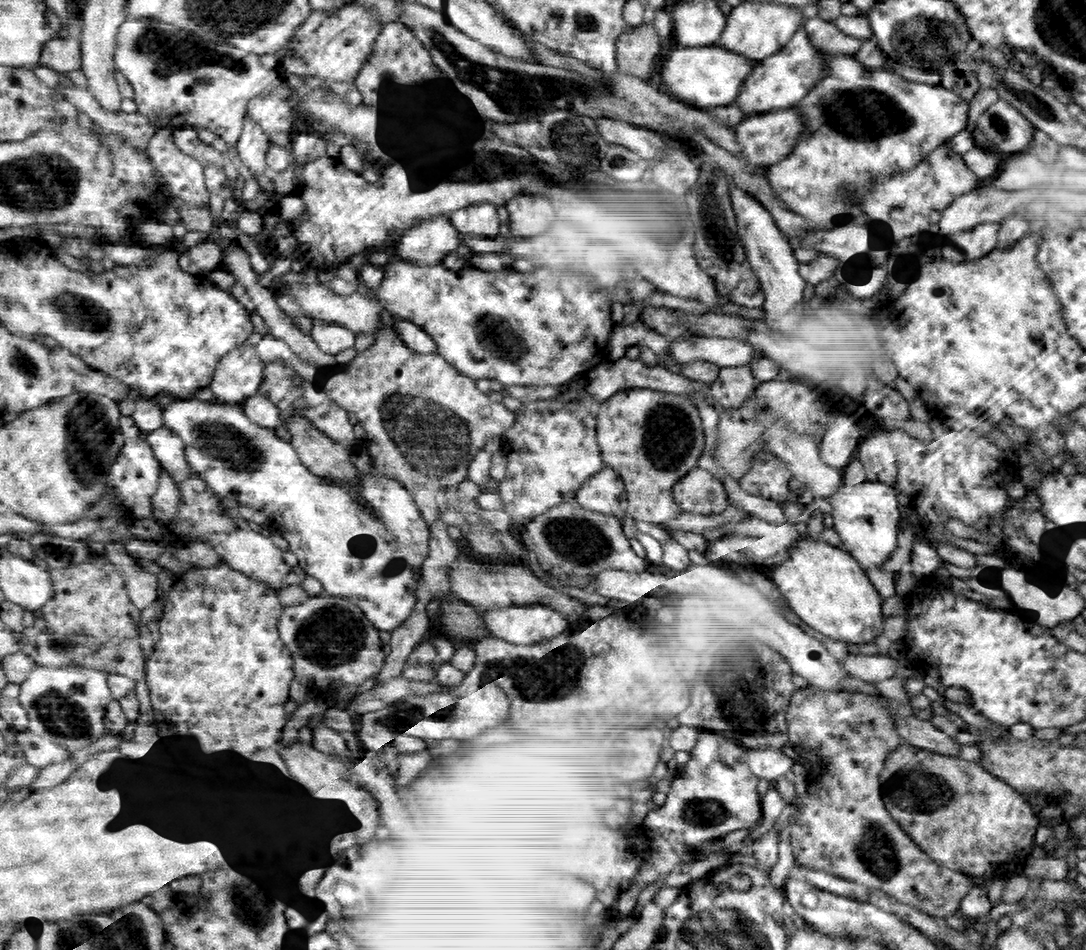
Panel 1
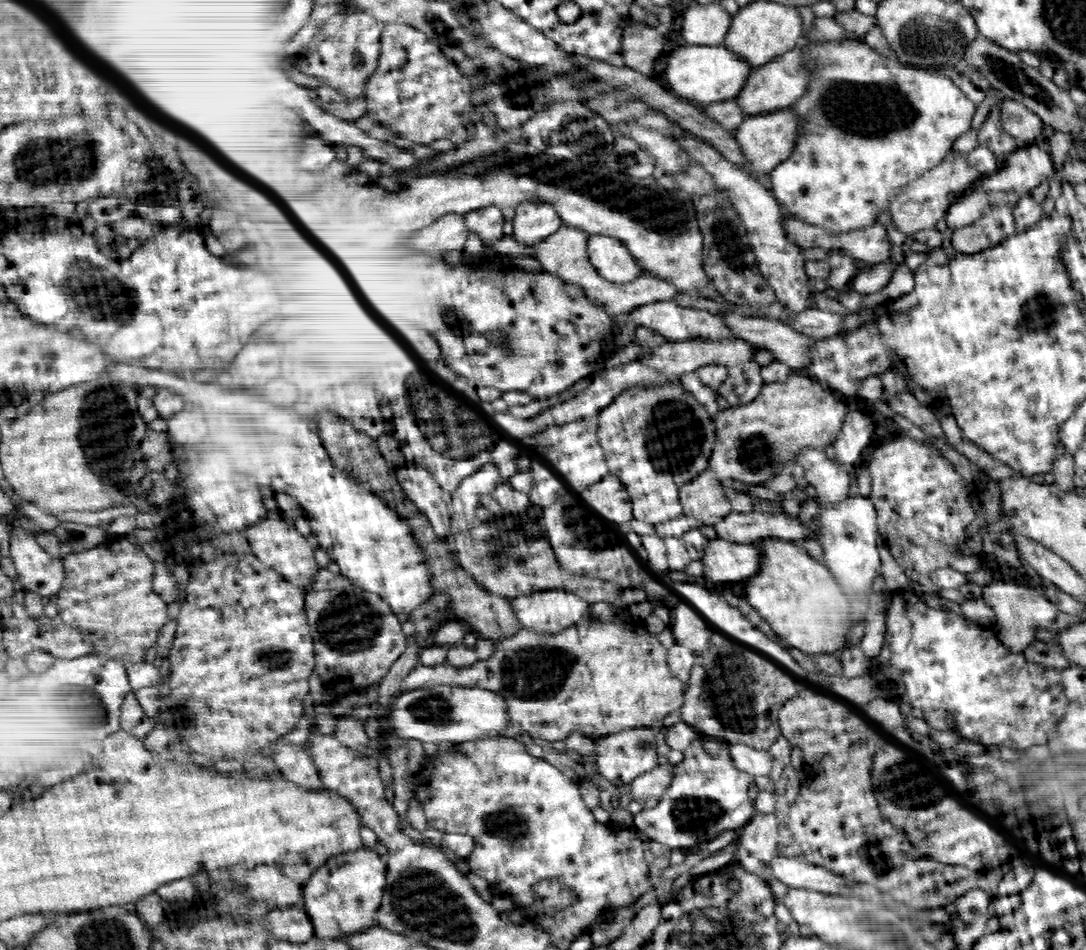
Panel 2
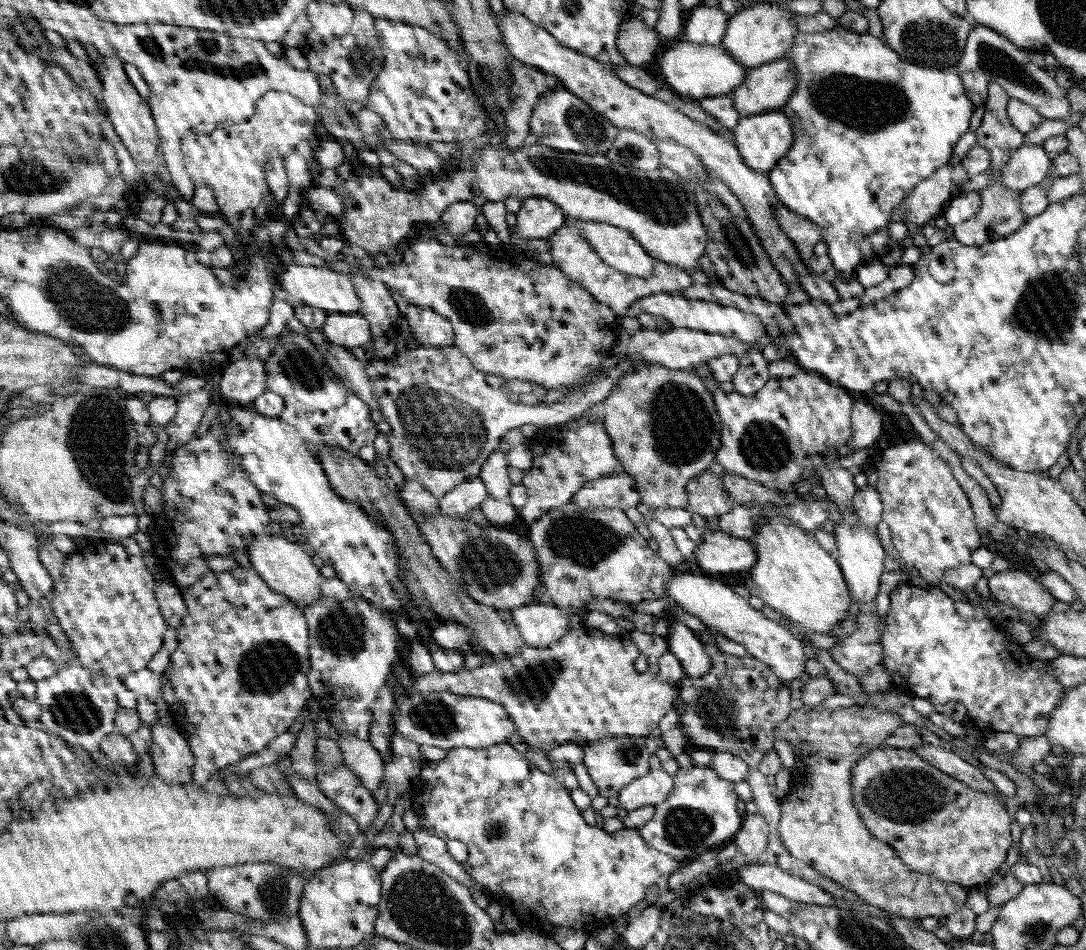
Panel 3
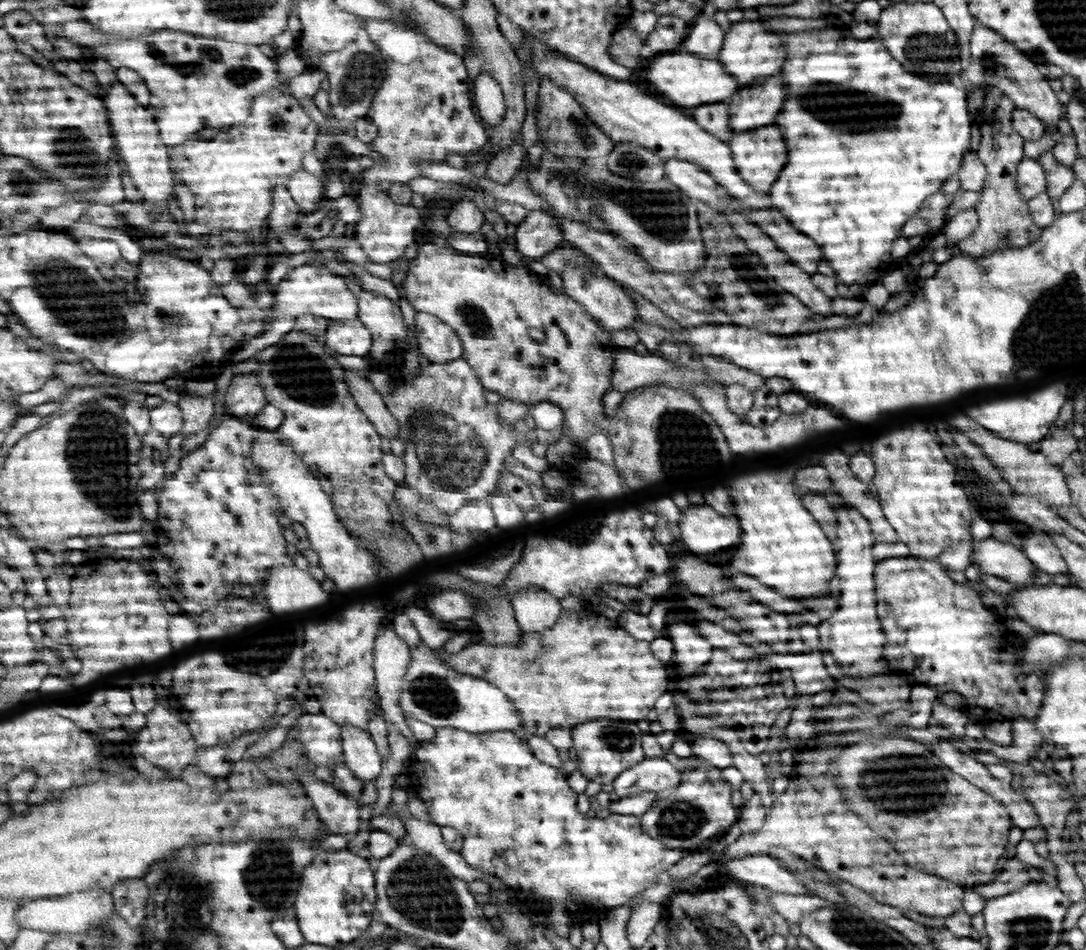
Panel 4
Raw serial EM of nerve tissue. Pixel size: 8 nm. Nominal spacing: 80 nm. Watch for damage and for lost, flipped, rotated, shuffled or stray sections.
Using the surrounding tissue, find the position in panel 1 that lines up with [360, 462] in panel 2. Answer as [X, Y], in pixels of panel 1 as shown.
[338, 480]

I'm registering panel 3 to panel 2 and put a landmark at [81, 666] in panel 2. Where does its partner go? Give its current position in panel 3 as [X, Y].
[78, 670]

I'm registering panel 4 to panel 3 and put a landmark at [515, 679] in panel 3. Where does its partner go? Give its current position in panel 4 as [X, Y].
[508, 658]

